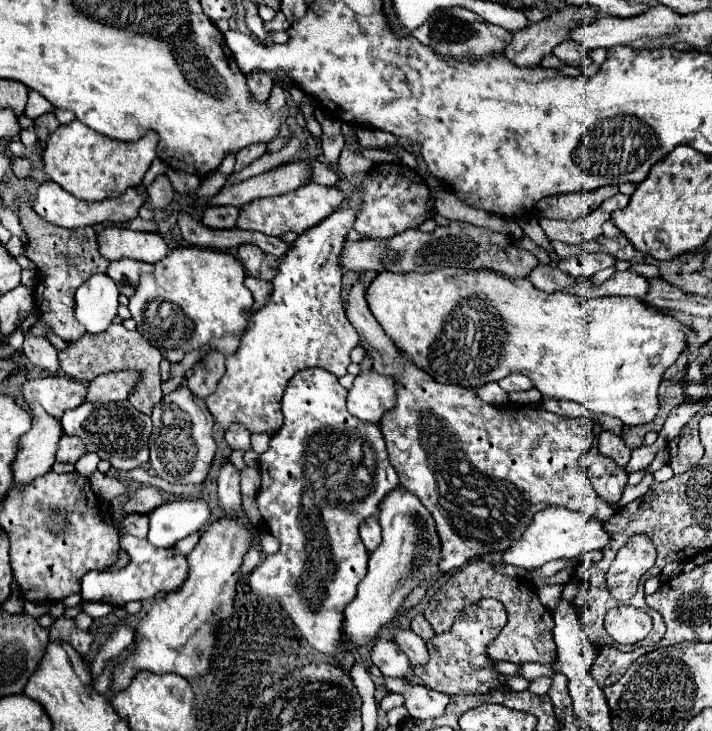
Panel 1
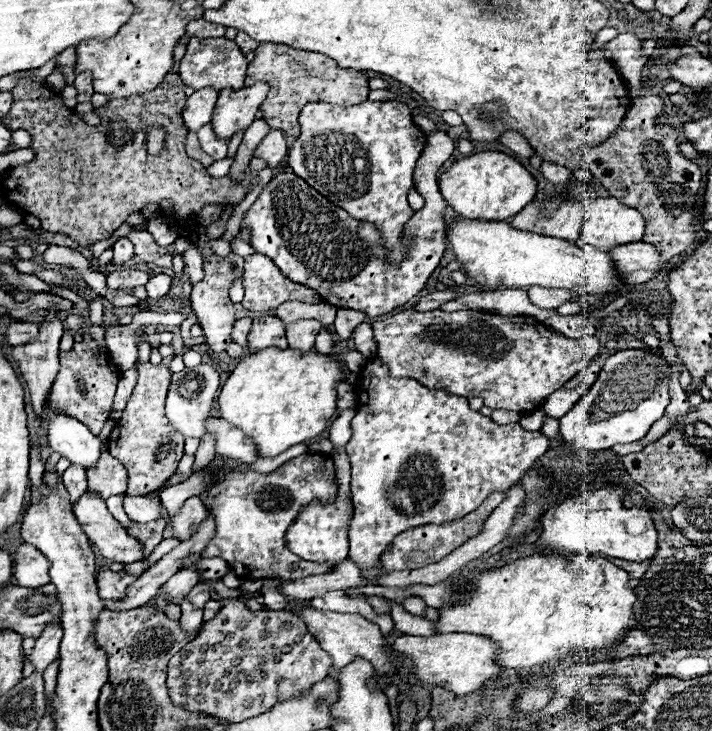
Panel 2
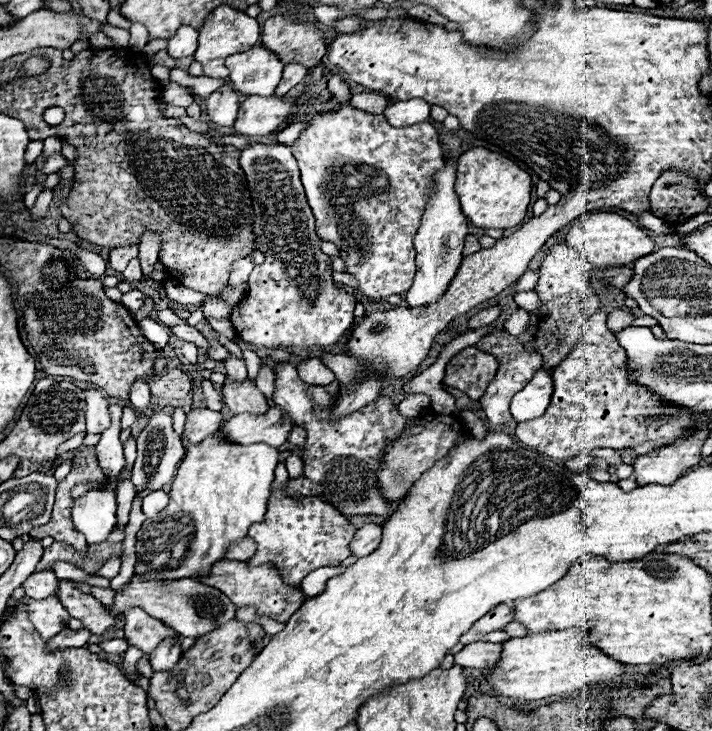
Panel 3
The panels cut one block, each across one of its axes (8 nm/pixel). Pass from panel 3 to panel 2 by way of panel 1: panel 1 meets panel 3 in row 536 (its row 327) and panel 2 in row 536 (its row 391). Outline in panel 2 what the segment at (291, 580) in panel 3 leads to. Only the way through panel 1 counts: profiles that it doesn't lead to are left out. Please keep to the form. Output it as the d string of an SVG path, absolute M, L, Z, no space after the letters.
M302 454L286 462L280 470L270 472L270 474L258 474L258 472L236 472L226 478L220 478L218 482L212 484L212 488L202 496L206 506L214 508L214 518L216 518L216 536L208 544L206 552L202 556L218 556L224 558L230 568L242 578L242 580L258 580L258 578L280 578L280 580L300 580L316 574L326 574L332 570L330 564L316 564L316 562L306 562L294 552L290 552L284 544L284 534L288 526L304 512L308 504L314 500L318 502L334 502L338 494L336 486L336 472L334 472L334 462L328 454Z

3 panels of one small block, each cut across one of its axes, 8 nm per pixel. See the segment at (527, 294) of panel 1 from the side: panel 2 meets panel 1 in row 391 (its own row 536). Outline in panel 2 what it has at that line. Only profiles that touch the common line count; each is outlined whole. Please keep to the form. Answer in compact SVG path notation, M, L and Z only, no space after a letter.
M606 486L600 490L588 491L564 500L542 516L542 534L534 542L540 546L546 554L604 554L612 558L622 558L630 562L642 562L656 554L656 528L652 520L652 512L644 504L636 504L632 508L626 508L622 504L626 488L624 486Z

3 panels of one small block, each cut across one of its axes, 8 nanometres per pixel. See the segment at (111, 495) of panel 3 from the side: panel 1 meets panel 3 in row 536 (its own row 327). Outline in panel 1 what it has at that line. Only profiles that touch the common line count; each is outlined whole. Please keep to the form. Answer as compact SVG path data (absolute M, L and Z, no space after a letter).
M108 274L90 276L76 292L76 320L84 324L86 332L98 334L98 332L104 332L112 324L112 318L116 314L118 314L118 288L114 280Z

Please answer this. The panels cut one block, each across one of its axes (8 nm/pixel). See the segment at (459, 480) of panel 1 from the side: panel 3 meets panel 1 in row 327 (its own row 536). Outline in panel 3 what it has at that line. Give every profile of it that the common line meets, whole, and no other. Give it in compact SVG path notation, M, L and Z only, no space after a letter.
M366 524L366 526L356 530L354 540L350 542L350 552L354 556L362 558L362 556L366 556L378 548L380 538L382 538L382 528L376 524Z

